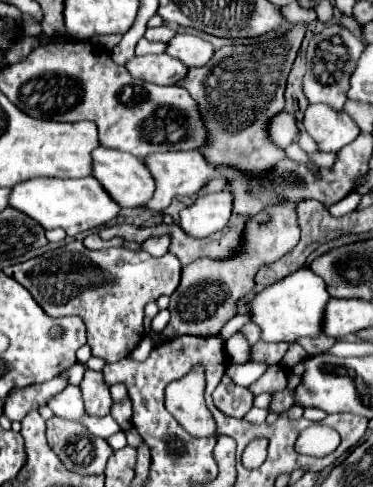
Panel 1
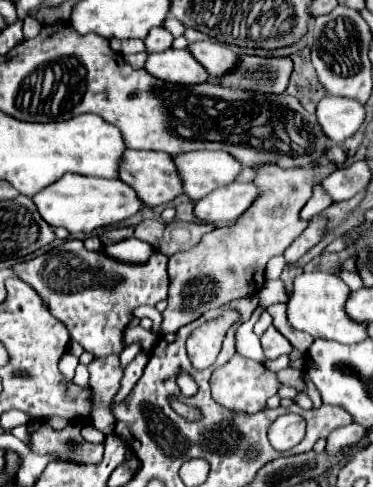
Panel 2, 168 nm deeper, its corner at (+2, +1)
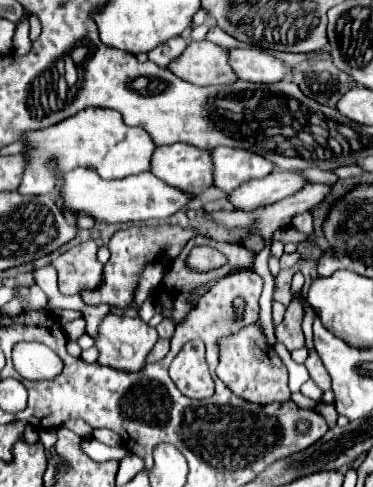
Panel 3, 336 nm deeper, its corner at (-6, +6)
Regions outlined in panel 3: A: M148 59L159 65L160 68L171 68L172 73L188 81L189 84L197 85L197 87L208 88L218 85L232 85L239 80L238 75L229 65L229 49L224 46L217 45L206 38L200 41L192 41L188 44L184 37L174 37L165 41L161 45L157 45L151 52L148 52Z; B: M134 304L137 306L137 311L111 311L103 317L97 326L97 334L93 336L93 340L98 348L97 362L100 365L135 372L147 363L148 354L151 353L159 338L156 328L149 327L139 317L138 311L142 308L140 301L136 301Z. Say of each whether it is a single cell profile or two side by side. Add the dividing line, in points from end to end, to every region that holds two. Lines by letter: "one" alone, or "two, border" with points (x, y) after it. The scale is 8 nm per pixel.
A: two, border (189, 44), (185, 47), (183, 53), (169, 66)
B: one

